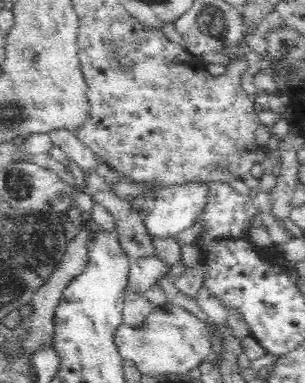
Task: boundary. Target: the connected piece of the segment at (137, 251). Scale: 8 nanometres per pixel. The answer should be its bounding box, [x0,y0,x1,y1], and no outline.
[82,173,154,260]

